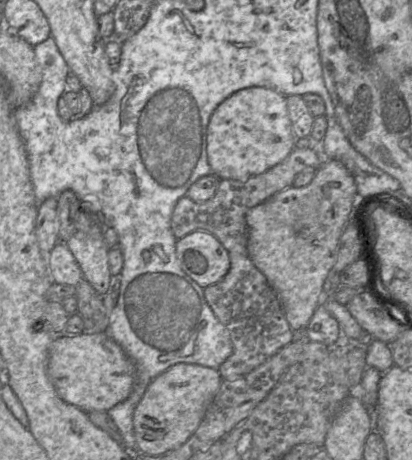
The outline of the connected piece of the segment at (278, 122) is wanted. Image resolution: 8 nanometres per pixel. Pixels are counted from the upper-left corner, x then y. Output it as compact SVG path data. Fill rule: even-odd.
M249 87L236 91L214 110L207 129L207 157L219 179L245 181L282 162L295 148L286 97L273 89Z

